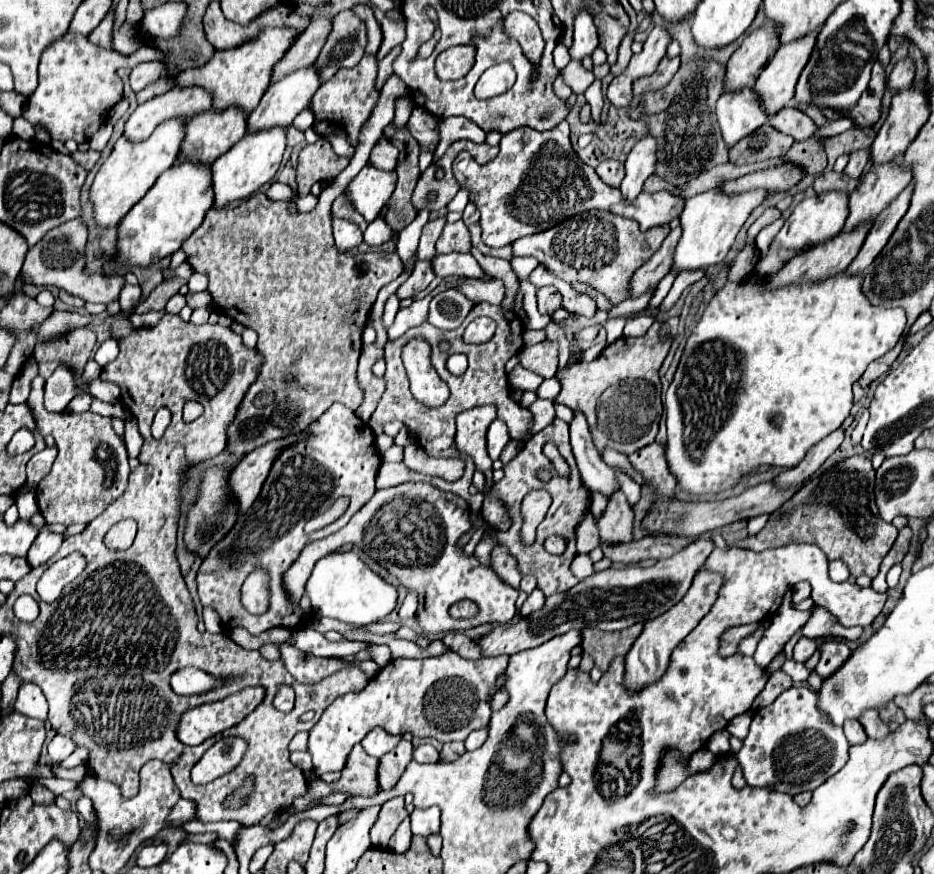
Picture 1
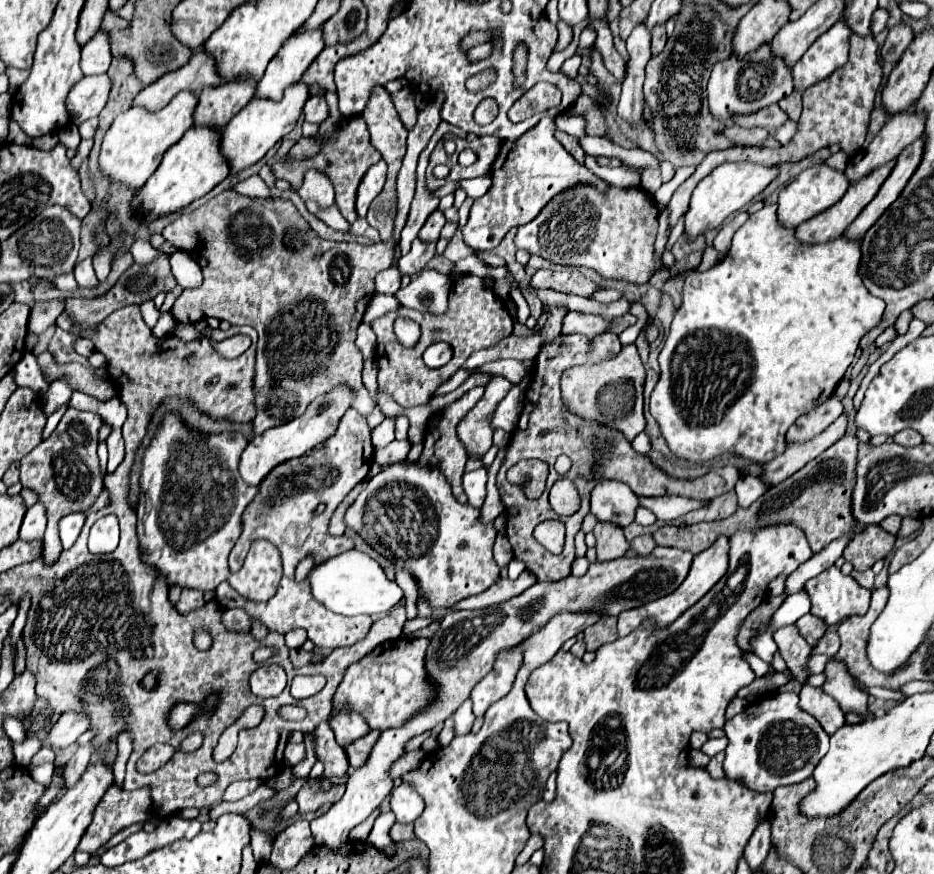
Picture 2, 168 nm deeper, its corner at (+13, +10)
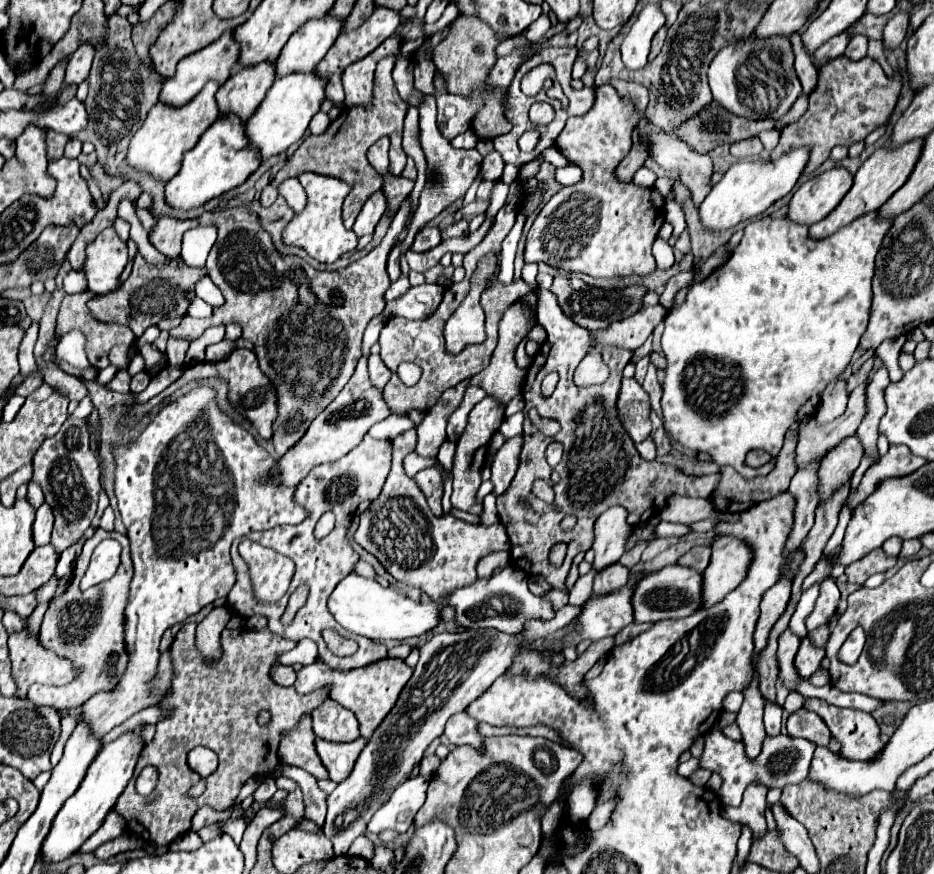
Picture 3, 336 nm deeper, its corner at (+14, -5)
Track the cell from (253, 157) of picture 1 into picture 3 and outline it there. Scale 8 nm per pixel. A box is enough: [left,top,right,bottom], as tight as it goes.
[246,70,328,160]

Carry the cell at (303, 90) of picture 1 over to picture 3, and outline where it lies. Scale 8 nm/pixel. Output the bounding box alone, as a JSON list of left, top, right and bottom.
[278,16,344,78]

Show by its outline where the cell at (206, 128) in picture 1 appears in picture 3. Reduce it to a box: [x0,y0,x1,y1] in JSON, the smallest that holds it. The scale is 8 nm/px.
[216,60,276,120]

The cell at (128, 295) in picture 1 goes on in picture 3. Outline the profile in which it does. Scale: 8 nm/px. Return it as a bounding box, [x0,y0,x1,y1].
[82,226,128,294]

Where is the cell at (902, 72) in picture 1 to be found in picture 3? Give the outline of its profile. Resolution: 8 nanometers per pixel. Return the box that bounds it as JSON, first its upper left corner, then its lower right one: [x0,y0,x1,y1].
[884,12,908,48]

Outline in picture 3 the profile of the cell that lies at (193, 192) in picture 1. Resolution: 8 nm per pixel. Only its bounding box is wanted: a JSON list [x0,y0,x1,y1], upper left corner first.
[166,112,260,210]

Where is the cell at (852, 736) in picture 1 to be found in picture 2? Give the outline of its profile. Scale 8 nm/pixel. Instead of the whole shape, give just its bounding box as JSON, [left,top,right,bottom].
[799,685,845,735]

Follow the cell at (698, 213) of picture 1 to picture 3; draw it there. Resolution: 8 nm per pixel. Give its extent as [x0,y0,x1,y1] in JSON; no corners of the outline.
[700,146,810,230]

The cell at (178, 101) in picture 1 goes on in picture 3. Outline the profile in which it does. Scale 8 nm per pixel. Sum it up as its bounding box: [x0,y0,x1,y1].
[160,32,240,106]

